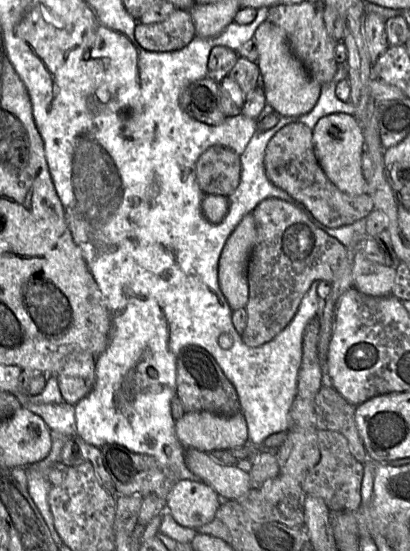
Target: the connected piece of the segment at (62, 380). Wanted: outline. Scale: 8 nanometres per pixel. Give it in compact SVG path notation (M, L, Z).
M73 353L66 358L55 376L63 400L75 405L93 389L96 381L96 357L90 353Z

